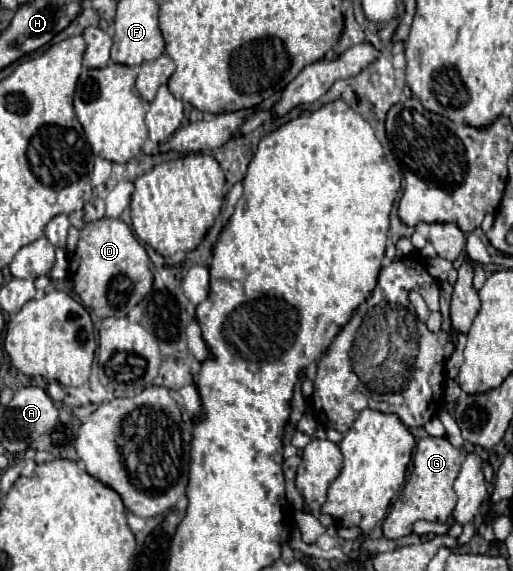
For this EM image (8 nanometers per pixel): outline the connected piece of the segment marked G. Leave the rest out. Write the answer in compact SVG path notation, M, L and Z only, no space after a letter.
M422 437L418 441L416 453L414 453L414 469L410 471L400 497L394 501L394 505L390 507L382 523L382 533L386 539L400 539L410 535L412 525L416 521L434 521L434 523L448 521L456 505L452 483L458 475L458 467L464 457L466 457L466 451L456 449L446 437Z

